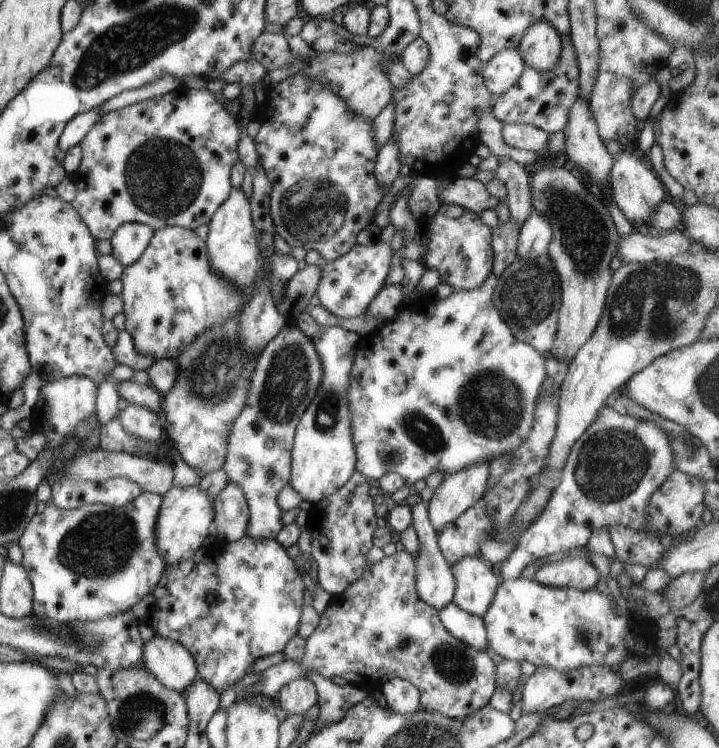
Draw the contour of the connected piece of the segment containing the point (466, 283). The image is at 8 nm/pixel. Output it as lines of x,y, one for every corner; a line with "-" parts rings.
440,202
437,212
425,220
422,232
427,234
427,243
417,262
425,270
439,272
439,282
449,284
454,290
473,290
483,284
492,270
493,249
492,232
480,221
478,214
469,212
455,204

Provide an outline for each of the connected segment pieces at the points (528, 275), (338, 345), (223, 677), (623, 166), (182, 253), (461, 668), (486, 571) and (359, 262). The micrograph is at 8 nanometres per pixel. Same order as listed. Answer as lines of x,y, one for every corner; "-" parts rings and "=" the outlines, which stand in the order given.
546,252
537,258
516,258
510,262
509,266
496,276
492,297
497,312
504,318
515,338
539,352
546,352
551,348
557,330
560,280
=
330,326
311,338
321,362
321,382
305,412
297,421
291,450
287,485
309,504
315,504
341,488
355,471
355,446
349,428
349,370
359,335
339,326
=
243,535
230,543
218,543
209,546
206,548
203,559
197,562
186,576
171,571
169,577
165,578
165,576
162,576
153,587
153,604
145,619
147,625
152,629
153,635
169,638
181,644
195,661
195,668
197,668
199,678
205,680
218,695
223,694
231,684
235,684
235,680
239,680
239,678
243,678
245,674
249,673
255,660
275,653
281,653
287,641
297,635
297,626
304,607
303,598
305,598
306,588
303,586
303,580
301,579
302,572
295,568
295,562
289,558
285,549
275,539
249,538
=
619,152
614,154
614,161
611,165
609,175
610,200
615,202
623,216
634,228
647,225
649,216
657,210
657,206
665,198
663,183
659,175
652,169
646,157
637,158
633,152
=
163,226
153,230
151,240
143,254
123,268
119,280
122,282
121,300
123,301
124,329
133,338
134,350
141,355
151,355
154,360
163,360
179,356
179,352
191,344
203,330
213,324
229,320
241,306
241,294
229,284
211,272
207,262
205,242
195,232
178,226
=
395,551
390,556
382,557
381,560
370,566
367,565
367,568
363,570
363,574
361,574
355,582
349,584
347,588
344,588
339,596
330,596
324,610
319,614
319,620
317,626
315,626
315,630
313,630
313,632
311,632
305,639
305,652
303,652
303,656
301,656
298,661
289,662
289,660
283,660
257,673
257,676
259,676
257,682
253,682
249,688
243,688
241,694
235,695
234,703
237,704
237,700
243,698
245,692
253,692
253,694
263,694
263,696
274,697
276,692
285,684
285,682
291,682
291,680
295,680
295,678
304,678
305,674
309,674
309,672
319,674
324,681
331,678
331,676
339,676
339,678
343,678
343,680
347,682
346,684
362,688
372,697
379,692
381,683
387,682
387,680
395,677
403,678
413,684
419,691
419,702
422,710
427,710
427,712
437,712
437,714
441,714
441,716
445,716
445,718
465,718
467,714
471,714
471,712
483,708
485,704
488,704
489,698
491,698
491,694
493,694
493,691
495,690
495,666
493,665
491,658
487,655
487,649
475,650
475,648
471,648
471,646
459,642
457,638
453,638
441,624
438,610
417,598
417,592
415,592
415,566
413,566
413,557
407,551
=
465,556
451,566
455,588
453,590
453,604
467,614
483,616
499,578
491,572
489,564
477,556
=
375,239
367,246
360,246
355,243
351,250
339,256
331,262
321,265
321,276
317,282
314,294
329,314
339,318
353,318
361,316
367,308
367,304
377,296
381,286
387,278
389,266
391,266
391,246
387,242

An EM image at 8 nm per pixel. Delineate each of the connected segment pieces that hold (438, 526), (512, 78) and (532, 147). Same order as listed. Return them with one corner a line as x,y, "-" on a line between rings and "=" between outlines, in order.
489,463
471,464
465,466
453,474
445,474
441,482
432,489
432,495
426,502
429,522
433,525
436,532
443,530
449,522
453,522
459,514
475,504
484,494
487,488
487,474
489,474
=
518,49
498,50
484,63
482,77
485,88
493,96
503,94
517,82
525,67
=
504,124
500,132
503,142
514,149
541,153
547,144
547,132
531,125

